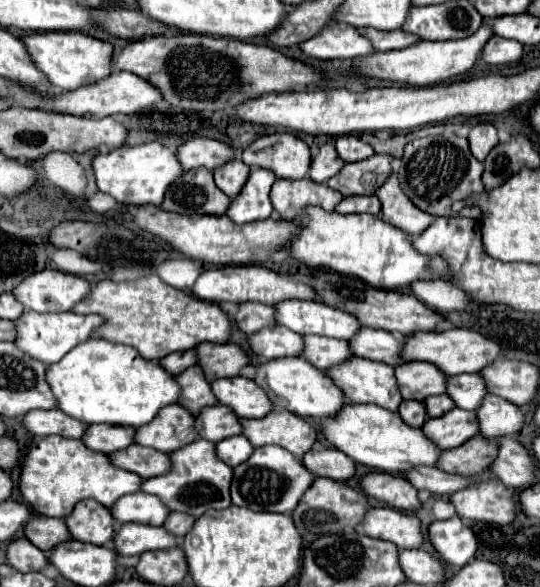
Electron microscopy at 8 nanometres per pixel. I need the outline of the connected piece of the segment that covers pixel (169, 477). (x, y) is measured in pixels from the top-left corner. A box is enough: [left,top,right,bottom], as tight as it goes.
[142,440,232,516]

